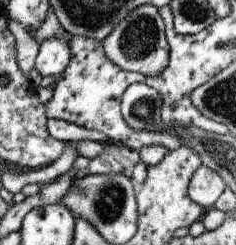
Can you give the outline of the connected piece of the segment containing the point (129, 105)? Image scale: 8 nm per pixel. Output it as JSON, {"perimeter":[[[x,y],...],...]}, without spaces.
{"perimeter":[[[132,83],[124,89],[121,96],[120,110],[125,122],[130,128],[145,132],[158,132],[167,128],[158,110],[161,98],[147,84]]]}

